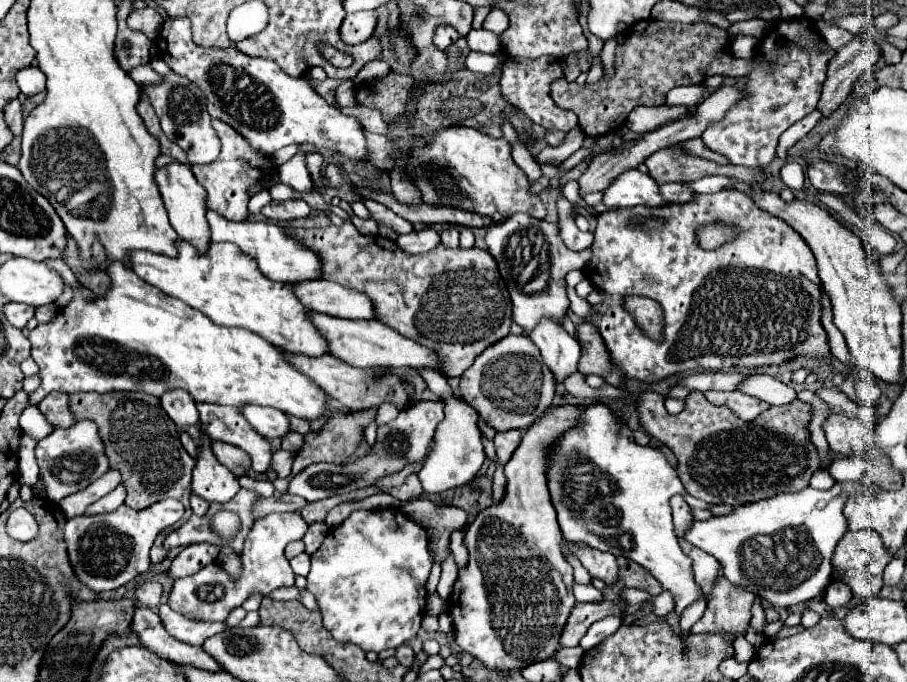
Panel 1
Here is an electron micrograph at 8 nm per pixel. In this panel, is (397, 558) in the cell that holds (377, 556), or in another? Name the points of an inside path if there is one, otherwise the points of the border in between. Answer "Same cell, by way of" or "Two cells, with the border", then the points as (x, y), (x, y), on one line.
Same cell, by way of (387, 559)

